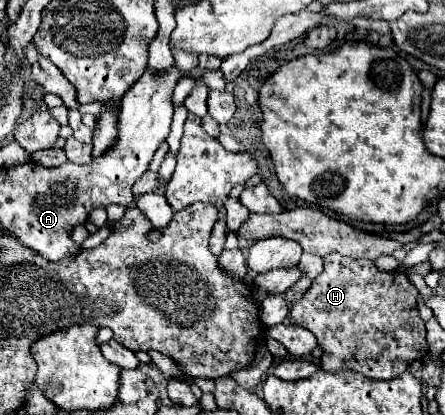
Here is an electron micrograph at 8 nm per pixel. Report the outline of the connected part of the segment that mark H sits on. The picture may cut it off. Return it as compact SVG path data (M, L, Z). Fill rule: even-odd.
M329 253L325 257L325 271L313 279L311 287L303 295L301 301L293 303L291 307L291 319L309 329L315 337L319 347L323 349L321 357L321 369L323 371L345 371L353 369L369 379L395 379L399 377L411 361L423 357L427 353L427 341L425 341L425 323L419 317L417 311L417 289L407 279L405 273L385 273L373 267L369 259L347 259L343 255Z

